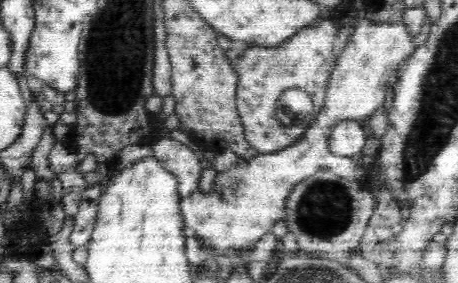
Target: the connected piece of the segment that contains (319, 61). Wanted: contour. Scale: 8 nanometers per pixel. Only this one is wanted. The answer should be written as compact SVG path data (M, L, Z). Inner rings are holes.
M317 20L295 36L287 38L279 46L246 46L244 52L233 61L239 73L236 90L236 109L239 113L245 138L258 153L267 154L280 151L298 141L306 132L308 123L322 111L326 100L326 88L335 64L333 46L337 36L337 26L331 20ZM285 90L304 90L313 101L313 112L308 123L285 126L276 118L276 102Z

